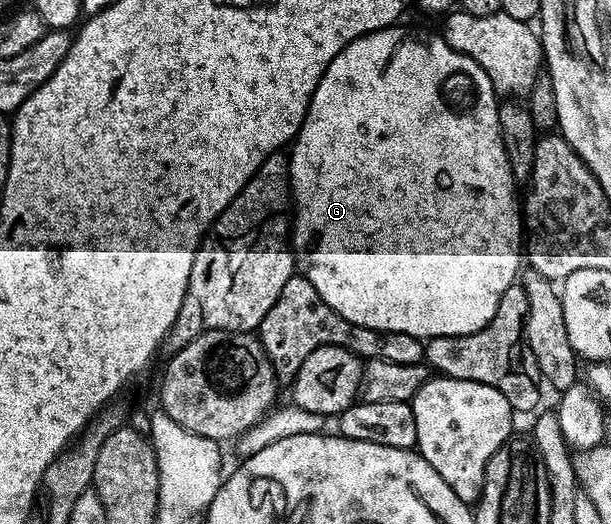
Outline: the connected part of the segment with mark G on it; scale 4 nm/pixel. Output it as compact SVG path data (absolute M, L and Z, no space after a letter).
M398 27L365 32L344 46L344 50L332 58L316 86L316 94L312 94L308 114L288 152L294 263L297 271L316 286L316 294L320 294L322 301L332 306L340 318L356 326L377 332L412 334L419 338L472 334L483 328L492 314L496 314L496 306L500 306L504 290L519 279L524 264L524 212L520 207L519 189L508 166L508 154L504 154L504 142L500 138L500 100L486 71L472 57L452 50L439 33L437 36L434 32L421 32L418 28Z

